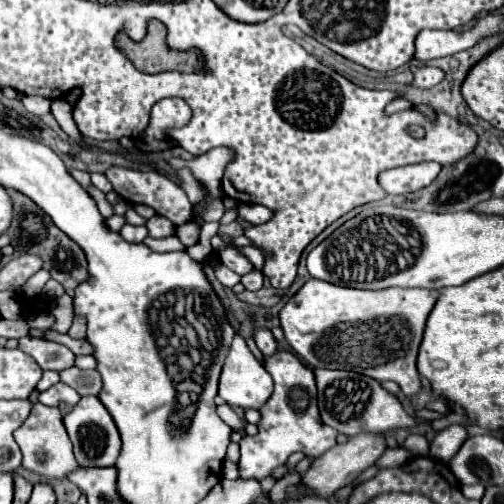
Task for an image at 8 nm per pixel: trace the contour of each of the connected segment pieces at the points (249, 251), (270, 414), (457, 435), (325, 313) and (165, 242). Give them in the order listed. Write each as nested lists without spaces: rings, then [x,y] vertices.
[[[253,246],[239,247],[239,250],[245,255],[254,267],[258,270],[262,270],[264,265],[264,256],[260,250]]]
[[[276,352],[264,362],[264,368],[274,378],[274,394],[260,408],[262,420],[258,424],[256,436],[244,436],[240,440],[240,478],[262,480],[278,466],[282,466],[290,454],[304,452],[306,456],[318,458],[336,444],[338,432],[326,426],[318,414],[316,390],[314,390],[314,372],[306,368],[292,352]]]
[[[452,424],[452,426],[444,428],[442,432],[438,432],[436,438],[430,442],[428,456],[438,462],[448,464],[450,458],[454,458],[454,454],[460,450],[464,440],[466,440],[466,428]]]
[[[310,278],[278,318],[286,342],[310,366],[354,370],[378,382],[394,380],[406,396],[414,396],[422,388],[416,356],[426,318],[436,302],[434,294],[422,288],[354,290]]]
[[[166,236],[166,238],[146,238],[144,244],[156,252],[170,252],[170,250],[184,250],[182,242],[178,240],[178,236]]]

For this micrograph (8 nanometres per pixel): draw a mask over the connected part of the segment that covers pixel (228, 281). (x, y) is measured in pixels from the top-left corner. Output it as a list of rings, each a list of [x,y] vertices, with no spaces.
[[[222,264],[216,266],[216,278],[218,278],[224,286],[228,286],[228,288],[232,288],[232,286],[236,286],[236,284],[240,282],[240,276],[238,276],[236,272],[228,270],[228,268],[222,266]]]

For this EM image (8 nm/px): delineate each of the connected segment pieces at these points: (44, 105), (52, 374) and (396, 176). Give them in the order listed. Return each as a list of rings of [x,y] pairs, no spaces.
[[[22,96],[22,104],[26,106],[26,110],[30,110],[30,114],[42,118],[50,112],[50,100],[42,98],[42,96]]]
[[[51,370],[44,371],[42,374],[42,378],[37,384],[36,389],[40,392],[46,391],[49,387],[56,384],[57,380],[58,378],[56,371],[51,371]]]
[[[422,162],[422,164],[410,164],[410,166],[402,166],[402,168],[384,170],[380,174],[380,186],[388,194],[416,192],[416,190],[428,186],[430,182],[434,182],[440,168],[442,166],[438,162]]]

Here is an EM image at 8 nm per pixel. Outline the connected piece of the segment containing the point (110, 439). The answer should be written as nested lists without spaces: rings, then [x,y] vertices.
[[[84,396],[70,414],[64,416],[64,426],[68,428],[68,436],[74,446],[74,456],[82,468],[92,466],[114,466],[120,454],[120,434],[108,410],[96,396]]]

